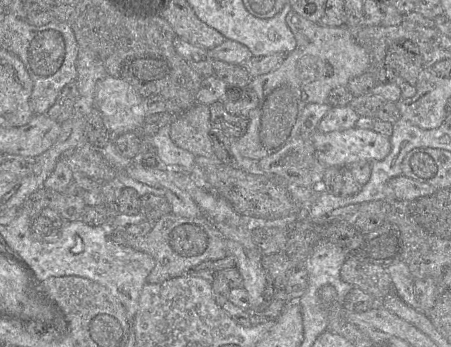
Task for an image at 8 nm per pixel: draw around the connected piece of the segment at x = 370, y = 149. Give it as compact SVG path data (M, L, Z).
M357 126L347 130L323 133L316 130L311 135L311 141L316 150L317 159L324 166L346 166L366 161L374 163L384 159L391 150L390 137L382 135L370 129L362 129Z

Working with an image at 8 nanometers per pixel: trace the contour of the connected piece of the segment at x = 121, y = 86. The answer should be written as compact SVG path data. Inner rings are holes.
M108 74L96 84L94 107L101 113L105 126L114 136L137 132L147 117L145 99L129 83Z

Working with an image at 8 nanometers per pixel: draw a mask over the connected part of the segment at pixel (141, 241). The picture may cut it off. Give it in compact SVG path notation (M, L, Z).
M169 213L154 221L147 235L132 236L124 230L124 237L128 247L146 253L154 259L155 266L147 276L149 284L183 276L201 262L220 260L229 255L224 237L205 217L183 218Z

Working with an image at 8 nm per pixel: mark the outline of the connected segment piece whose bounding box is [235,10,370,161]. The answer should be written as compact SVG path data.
M293 10L286 16L286 23L296 39L296 47L286 55L275 70L253 77L248 88L256 93L258 104L248 116L249 125L246 133L235 139L236 149L240 155L255 161L279 151L300 135L301 115L306 105L328 103L328 96L334 88L347 86L352 78L370 70L369 54L354 40L348 27L322 26L307 20Z

